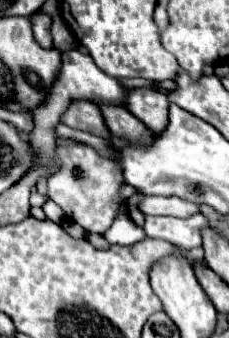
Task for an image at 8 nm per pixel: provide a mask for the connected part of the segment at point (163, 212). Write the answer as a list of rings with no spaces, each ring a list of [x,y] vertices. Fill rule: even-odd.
[[[145,196],[139,202],[139,210],[145,216],[177,216],[177,218],[189,218],[195,212],[199,212],[199,206],[193,206],[193,202],[185,202],[181,198]]]

